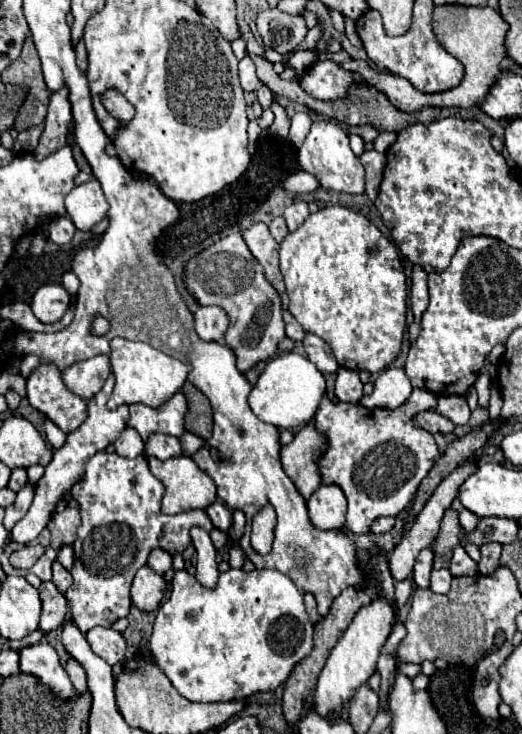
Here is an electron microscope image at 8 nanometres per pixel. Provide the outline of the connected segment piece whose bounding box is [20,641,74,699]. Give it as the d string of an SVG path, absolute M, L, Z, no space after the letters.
M42 641L40 645L24 647L20 651L20 669L40 679L46 679L46 685L54 691L56 697L60 699L74 697L74 687L70 683L70 677L66 675L58 659L58 653L46 641Z

